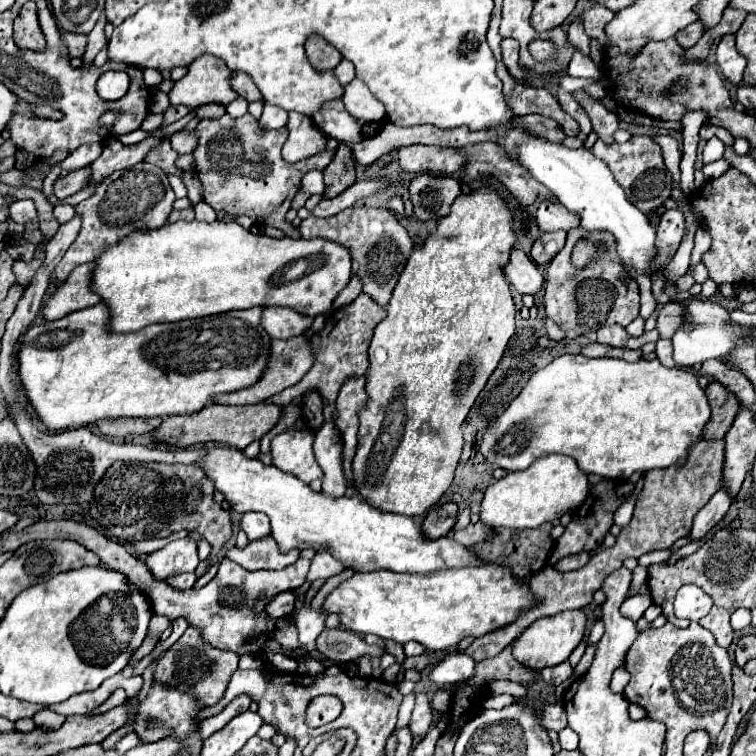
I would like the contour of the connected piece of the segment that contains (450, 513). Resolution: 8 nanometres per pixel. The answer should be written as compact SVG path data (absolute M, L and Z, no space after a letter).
M445 503L439 507L433 507L421 525L421 533L425 539L439 539L445 537L451 527L457 521L457 505L455 503Z

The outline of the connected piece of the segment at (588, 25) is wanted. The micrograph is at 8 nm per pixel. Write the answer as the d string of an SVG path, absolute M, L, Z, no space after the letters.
M591 3L591 7L587 7L579 17L589 39L597 39L601 45L605 45L605 41L609 41L605 35L605 25L613 19L613 15L615 13L609 11L607 7L601 7L599 3Z

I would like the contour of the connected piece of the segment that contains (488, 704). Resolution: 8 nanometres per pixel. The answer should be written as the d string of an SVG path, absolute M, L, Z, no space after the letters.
M491 695L485 699L483 708L500 710L507 705L513 705L513 703L515 703L515 699L511 695Z

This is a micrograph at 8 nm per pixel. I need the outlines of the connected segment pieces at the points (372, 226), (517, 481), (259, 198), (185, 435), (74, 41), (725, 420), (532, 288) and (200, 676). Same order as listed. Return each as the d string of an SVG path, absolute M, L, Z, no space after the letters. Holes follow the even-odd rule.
M349 207L339 215L327 219L311 215L301 222L298 229L302 238L323 237L345 245L353 257L353 275L359 275L363 279L363 291L381 305L389 303L397 279L405 267L405 261L413 249L411 237L407 235L405 227L397 221L397 217L391 211Z
M545 455L537 459L529 469L507 473L503 479L487 487L481 503L481 521L489 527L507 529L533 529L545 521L557 521L565 513L577 511L589 495L589 479L577 467L575 459L565 455Z
M227 113L219 119L201 119L193 129L197 137L197 147L193 149L195 159L195 175L203 183L203 199L215 211L227 211L229 215L249 215L257 223L267 225L267 209L269 209L269 225L279 227L289 237L299 237L297 229L285 223L285 213L291 207L295 193L301 187L303 173L311 169L323 169L335 151L323 151L321 155L309 157L299 163L287 163L281 157L281 147L287 139L287 129L263 131L259 129L257 119L245 113L239 119L229 117ZM255 147L263 147L267 157L261 159L255 153ZM285 201L285 207L279 207Z
M209 403L201 411L193 415L175 415L165 419L157 431L155 439L159 443L175 445L175 447L191 447L195 443L225 443L237 449L245 449L249 443L259 441L283 415L283 407L275 403L259 403L259 405L245 405L245 407L231 407L231 405L219 405Z
M65 33L63 41L69 49L69 57L83 57L85 53L85 45L87 45L87 37L85 35L73 35L73 33Z
M713 381L705 389L711 405L711 419L705 427L705 439L723 439L725 433L729 431L737 411L739 411L739 401L737 397L719 381Z
M513 249L509 263L505 265L505 275L519 293L529 293L529 295L537 295L545 283L543 269L519 249Z
M189 627L185 635L181 635L179 641L173 643L157 661L153 681L191 693L199 705L215 705L223 697L237 663L239 655L233 655L233 651L213 649L213 645L207 645L205 639L201 639L201 631L197 631L197 627Z

